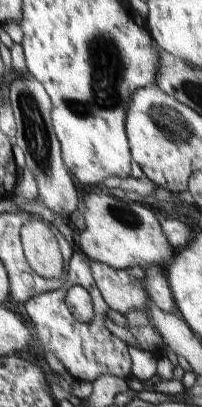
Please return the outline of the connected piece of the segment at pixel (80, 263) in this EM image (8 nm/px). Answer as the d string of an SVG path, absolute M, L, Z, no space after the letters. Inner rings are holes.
M81 252L77 254L77 258L73 258L73 262L65 268L63 274L63 284L59 290L53 292L43 292L39 296L29 298L23 308L27 318L31 320L31 324L35 326L35 336L39 340L41 350L49 350L63 366L65 370L75 378L75 380L87 380L93 382L97 376L117 376L127 380L131 376L131 358L129 358L129 346L125 342L121 342L119 338L115 338L105 326L103 326L103 316L105 310L109 308L103 300L103 296L99 294L99 290L95 288L89 264L85 262L87 256ZM71 286L83 286L93 302L93 318L85 324L79 322L71 316L71 312L65 306L65 294Z

